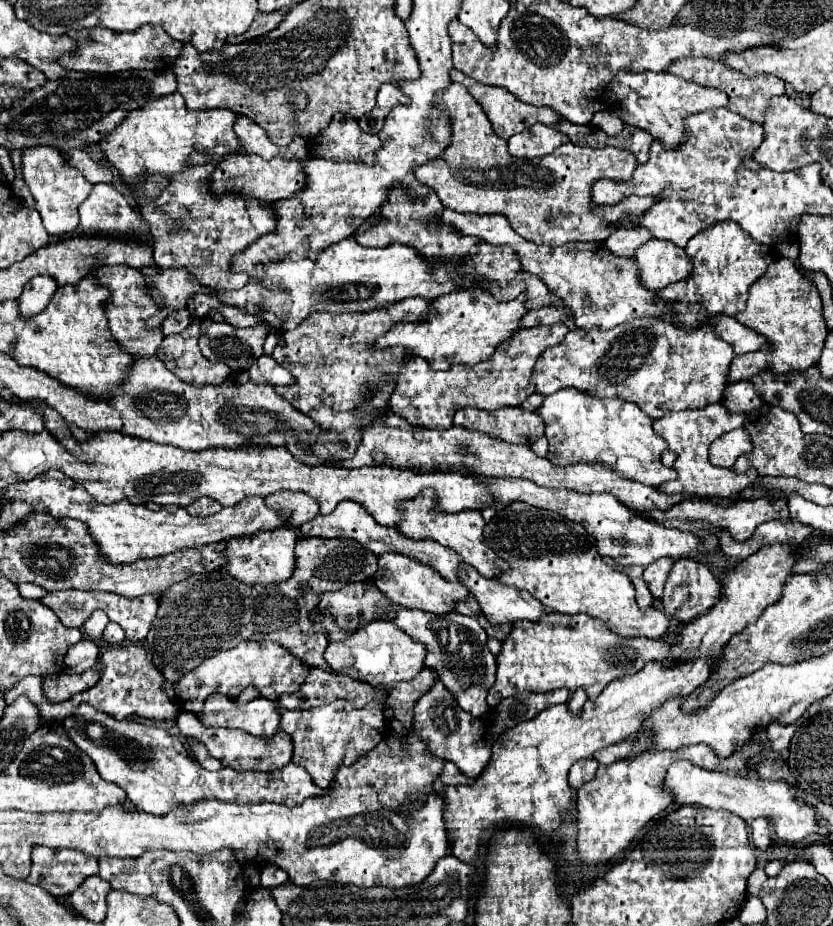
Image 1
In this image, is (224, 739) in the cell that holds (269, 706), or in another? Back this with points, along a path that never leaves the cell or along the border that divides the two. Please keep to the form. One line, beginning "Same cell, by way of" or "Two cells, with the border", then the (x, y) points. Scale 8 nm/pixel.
Two cells, with the border (198, 716), (204, 726), (240, 729), (248, 734), (265, 739), (273, 736), (277, 729), (279, 729)

